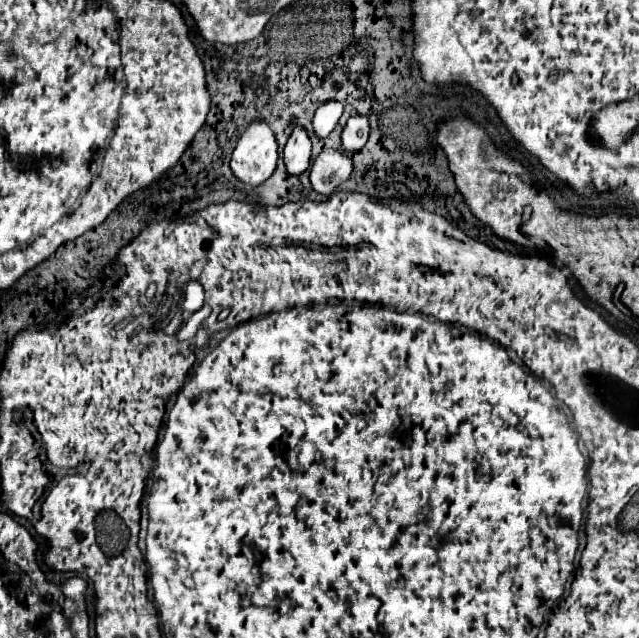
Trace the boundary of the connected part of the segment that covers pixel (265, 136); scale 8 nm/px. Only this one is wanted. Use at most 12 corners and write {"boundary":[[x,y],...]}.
{"boundary":[[253,122],[231,156],[235,178],[261,186],[275,170],[273,130]]}

